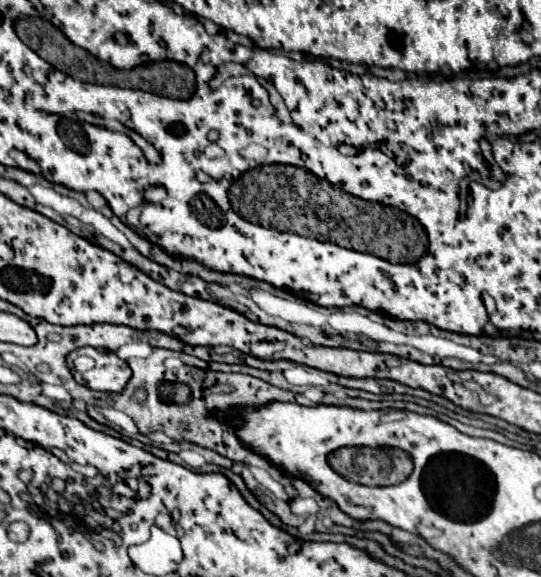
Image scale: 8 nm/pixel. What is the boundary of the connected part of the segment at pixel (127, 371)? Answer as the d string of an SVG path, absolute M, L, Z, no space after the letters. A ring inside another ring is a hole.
M105 352L105 366L91 368L89 372L89 386L93 390L105 390L105 392L121 392L127 384L127 380L131 378L131 368L125 360L121 360L115 352ZM105 368L105 370L99 370ZM99 374L107 374L103 378L99 378Z

